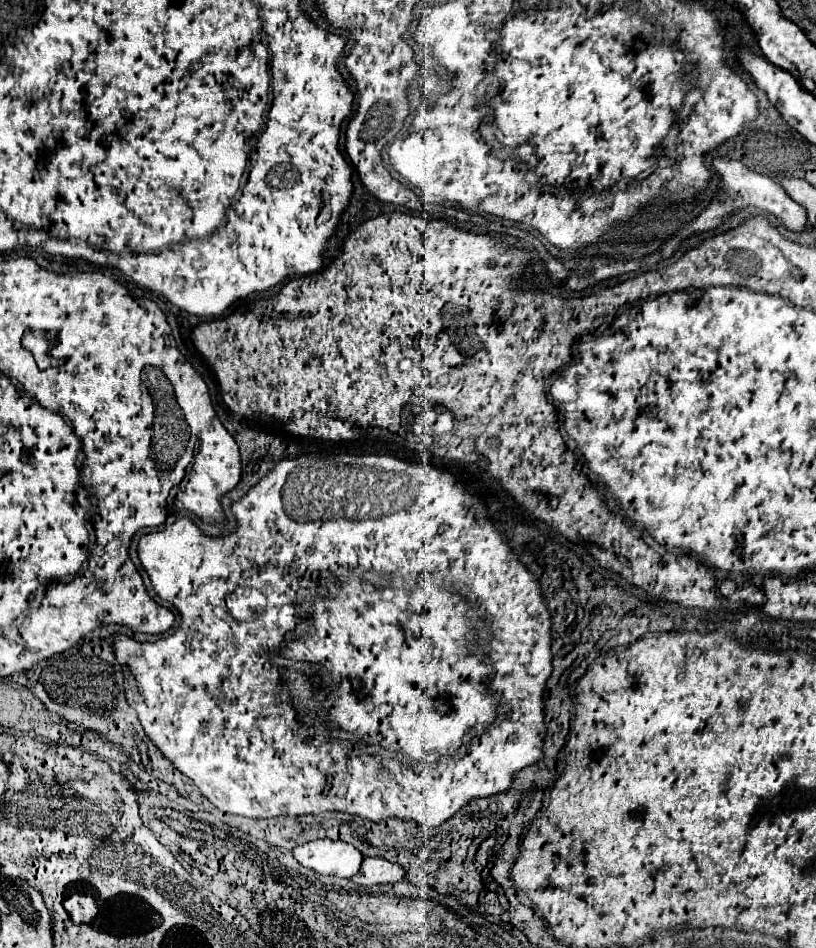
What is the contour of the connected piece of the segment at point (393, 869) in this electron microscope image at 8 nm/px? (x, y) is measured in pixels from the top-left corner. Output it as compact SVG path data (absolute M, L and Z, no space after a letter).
M365 858L361 870L351 880L363 886L375 886L375 884L401 882L403 878L405 878L403 866L391 864L383 858Z

